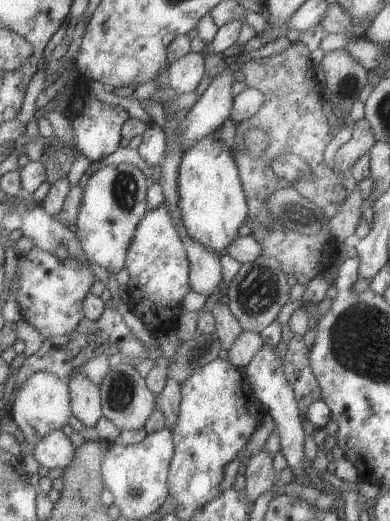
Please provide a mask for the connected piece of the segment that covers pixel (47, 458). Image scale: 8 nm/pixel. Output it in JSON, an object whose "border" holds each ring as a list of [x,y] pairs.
{"border":[[[61,430],[50,431],[37,440],[32,455],[42,471],[58,467],[64,470],[74,458],[75,447]]]}

